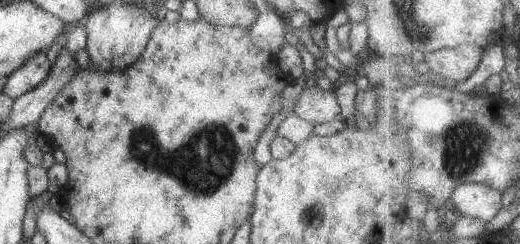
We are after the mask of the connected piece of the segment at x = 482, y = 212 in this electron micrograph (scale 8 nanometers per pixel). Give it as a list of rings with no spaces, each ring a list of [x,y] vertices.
[[[484,183],[461,184],[453,196],[454,205],[462,214],[488,223],[502,212],[502,200],[503,192]]]

